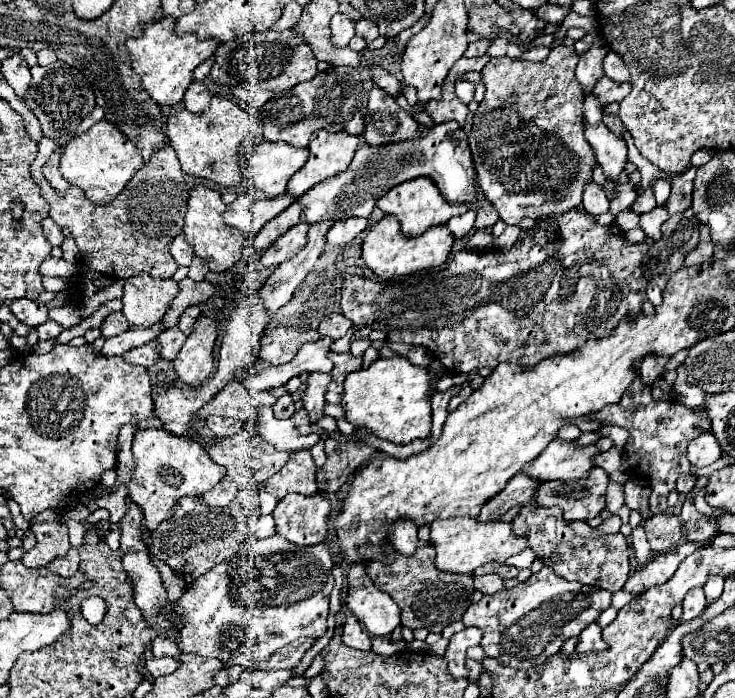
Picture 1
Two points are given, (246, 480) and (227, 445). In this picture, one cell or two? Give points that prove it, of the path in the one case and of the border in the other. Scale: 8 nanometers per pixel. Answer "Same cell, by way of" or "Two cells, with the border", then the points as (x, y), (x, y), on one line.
Same cell, by way of (241, 460)

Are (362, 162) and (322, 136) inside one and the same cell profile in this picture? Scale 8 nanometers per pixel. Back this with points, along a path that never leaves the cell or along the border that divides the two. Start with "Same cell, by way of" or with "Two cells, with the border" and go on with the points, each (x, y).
Two cells, with the border (294, 200), (306, 195), (307, 191), (310, 191), (315, 185), (346, 171), (357, 152), (358, 146), (362, 142)

